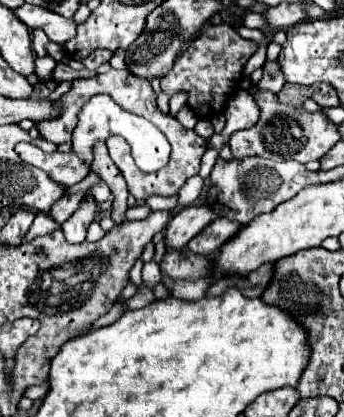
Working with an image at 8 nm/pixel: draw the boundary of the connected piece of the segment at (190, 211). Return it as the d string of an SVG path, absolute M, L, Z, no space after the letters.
M207 205L185 207L167 225L165 245L171 245L175 249L185 247L197 233L201 233L203 227L207 227L215 219L219 219L219 215L215 211L211 211L211 207L207 207Z

